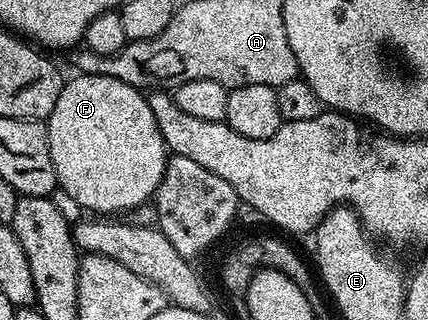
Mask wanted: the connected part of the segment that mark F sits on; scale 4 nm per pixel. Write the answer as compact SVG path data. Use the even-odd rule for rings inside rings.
M77 74L76 79L69 78L64 84L62 93L54 105L54 109L48 115L46 126L48 129L48 144L50 153L54 161L56 178L59 190L65 191L74 202L80 207L85 207L88 213L112 213L108 211L132 211L135 207L140 207L144 202L151 200L156 194L158 185L164 176L164 166L168 164L169 150L164 146L164 138L158 129L158 121L150 109L147 98L137 88L126 85L109 75L81 75Z

